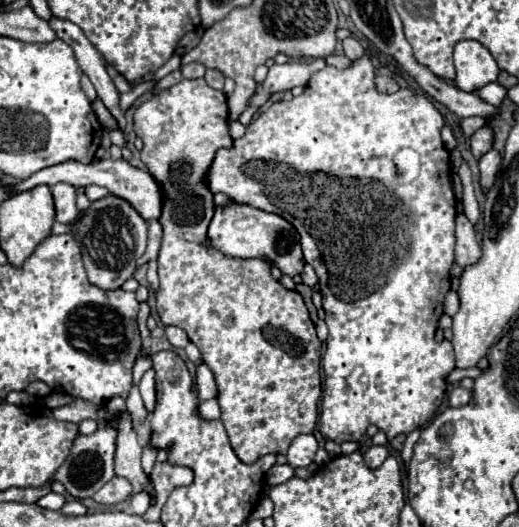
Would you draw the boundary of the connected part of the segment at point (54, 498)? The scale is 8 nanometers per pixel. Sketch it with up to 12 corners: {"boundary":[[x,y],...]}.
{"boundary":[[48,493],[38,501],[40,507],[58,511],[66,495]]}

